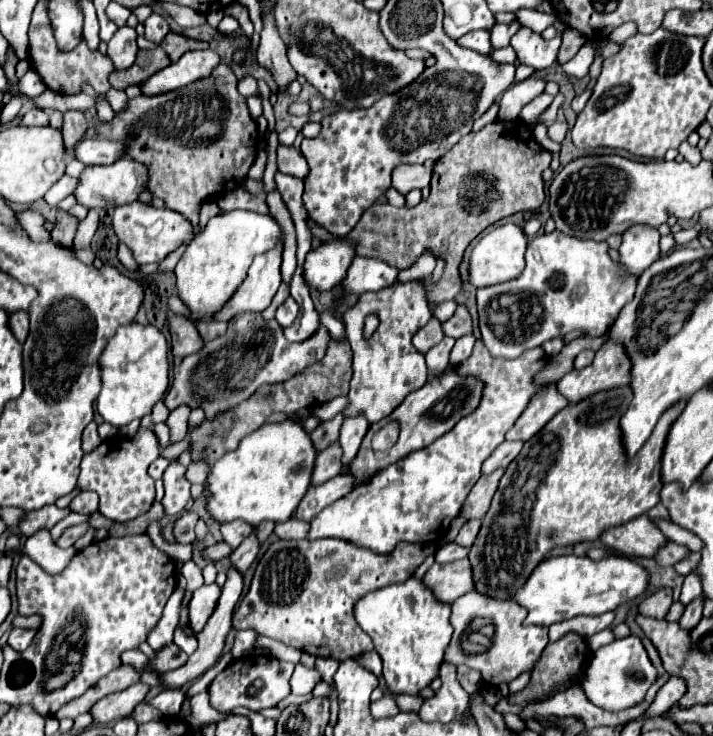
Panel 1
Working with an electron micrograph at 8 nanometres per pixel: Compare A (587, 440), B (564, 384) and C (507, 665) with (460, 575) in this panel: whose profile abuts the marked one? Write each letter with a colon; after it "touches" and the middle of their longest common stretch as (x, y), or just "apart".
A: touches (472, 573)
B: apart
C: touches (462, 594)

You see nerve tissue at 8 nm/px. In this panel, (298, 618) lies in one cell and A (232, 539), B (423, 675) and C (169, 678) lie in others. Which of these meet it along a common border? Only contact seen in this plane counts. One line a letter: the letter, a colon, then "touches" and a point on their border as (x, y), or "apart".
A: apart
B: touches (366, 594)
C: touches (232, 613)

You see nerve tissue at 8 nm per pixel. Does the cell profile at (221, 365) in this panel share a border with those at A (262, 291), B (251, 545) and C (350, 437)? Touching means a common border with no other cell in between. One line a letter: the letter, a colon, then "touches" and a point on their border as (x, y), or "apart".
A: touches (246, 312)
B: apart
C: apart

